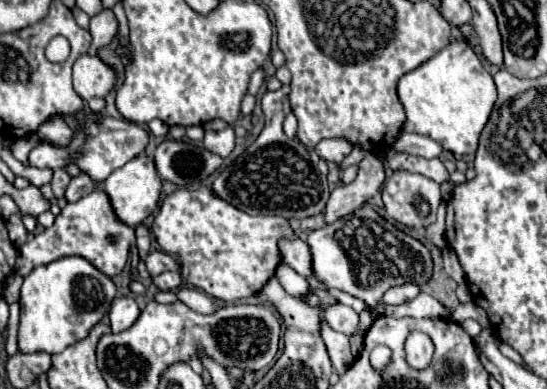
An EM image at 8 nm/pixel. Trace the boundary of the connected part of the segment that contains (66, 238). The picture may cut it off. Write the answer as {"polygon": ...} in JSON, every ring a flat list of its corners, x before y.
{"polygon":[[97,188,77,202,69,202,55,218,55,224,51,228,37,234,33,240,25,242,19,248,17,272,21,276,27,276,37,266,55,262,65,256,81,256,89,260,99,272,113,278,123,272,129,260,129,246,133,242,135,242,135,230,115,220,115,214,111,212,111,204,107,204,107,196,103,196,103,190]]}

